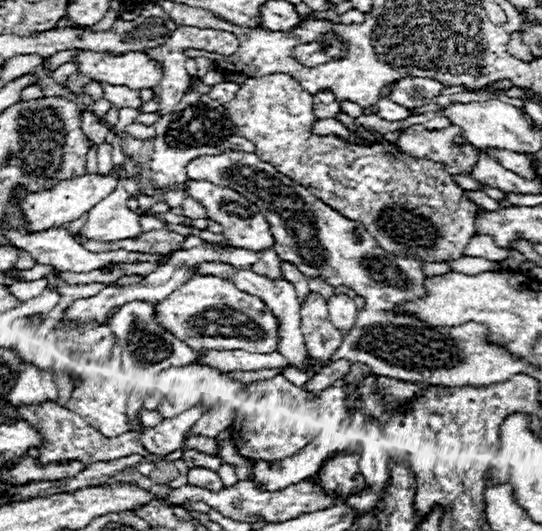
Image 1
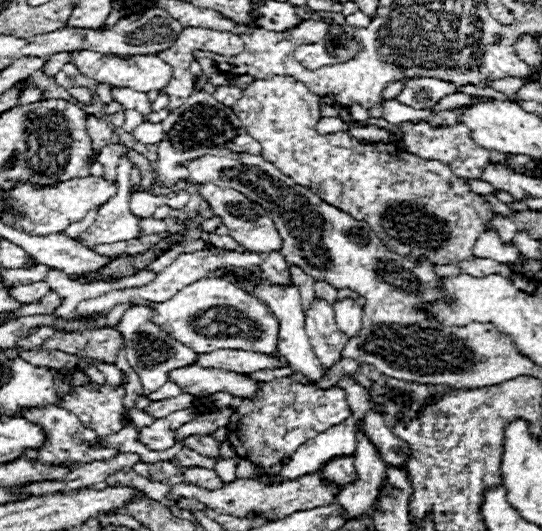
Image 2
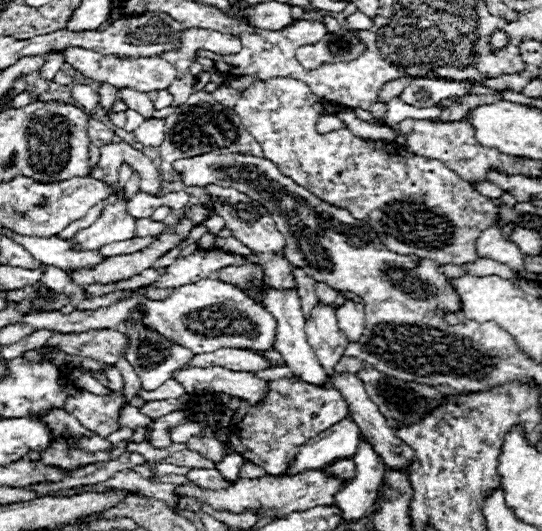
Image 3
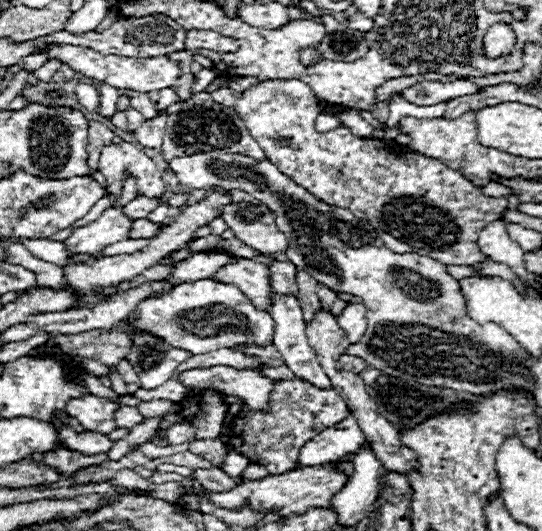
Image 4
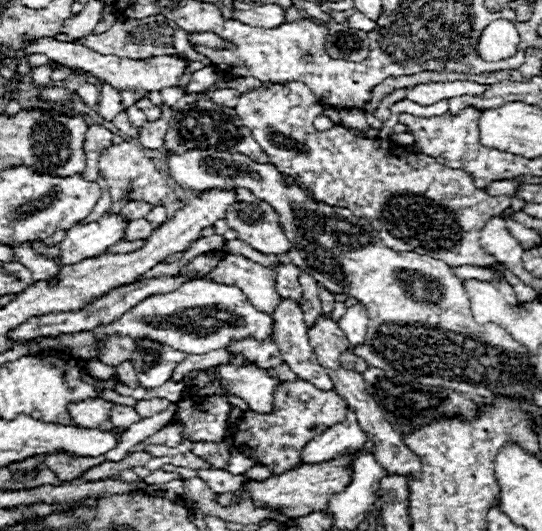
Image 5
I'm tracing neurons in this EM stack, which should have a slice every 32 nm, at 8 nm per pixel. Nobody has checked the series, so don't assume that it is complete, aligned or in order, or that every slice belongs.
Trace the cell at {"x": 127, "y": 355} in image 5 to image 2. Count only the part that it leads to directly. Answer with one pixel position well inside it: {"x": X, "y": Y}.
{"x": 102, "y": 345}

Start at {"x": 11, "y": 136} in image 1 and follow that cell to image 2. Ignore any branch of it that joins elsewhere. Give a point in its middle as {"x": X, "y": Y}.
{"x": 47, "y": 142}

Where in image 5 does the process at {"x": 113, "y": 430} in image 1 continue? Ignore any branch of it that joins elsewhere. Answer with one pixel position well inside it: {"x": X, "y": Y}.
{"x": 94, "y": 413}

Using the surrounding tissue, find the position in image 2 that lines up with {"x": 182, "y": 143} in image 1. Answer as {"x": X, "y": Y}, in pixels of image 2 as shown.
{"x": 187, "y": 144}

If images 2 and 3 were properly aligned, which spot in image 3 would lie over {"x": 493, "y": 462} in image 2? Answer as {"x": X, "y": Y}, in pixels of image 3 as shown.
{"x": 493, "y": 462}

